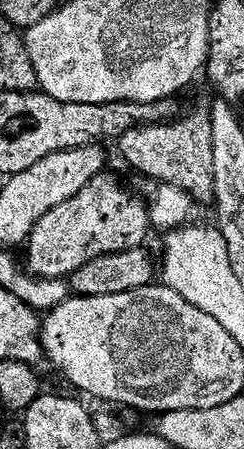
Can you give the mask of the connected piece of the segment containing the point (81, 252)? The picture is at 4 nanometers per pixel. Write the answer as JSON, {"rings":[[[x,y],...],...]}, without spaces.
{"rings":[[[98,177],[83,185],[71,201],[63,201],[63,205],[51,209],[47,217],[33,226],[24,251],[28,270],[35,277],[65,279],[96,257],[126,252],[146,244],[145,239],[152,228],[146,200],[133,199],[123,184],[105,178]]]}

